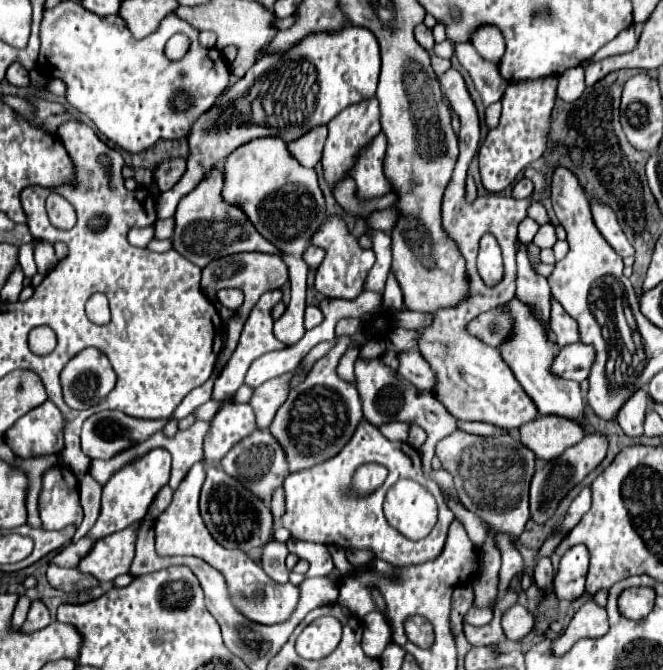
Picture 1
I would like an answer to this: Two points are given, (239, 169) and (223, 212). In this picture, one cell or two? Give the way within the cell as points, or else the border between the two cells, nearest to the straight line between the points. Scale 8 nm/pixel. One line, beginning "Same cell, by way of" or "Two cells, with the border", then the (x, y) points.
Two cells, with the border (221, 166), (224, 177), (221, 199), (225, 203), (229, 203), (229, 205), (236, 205), (239, 209), (242, 209), (258, 232)

